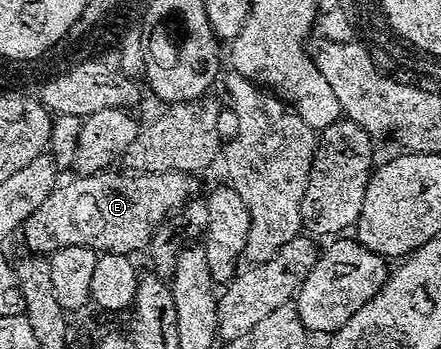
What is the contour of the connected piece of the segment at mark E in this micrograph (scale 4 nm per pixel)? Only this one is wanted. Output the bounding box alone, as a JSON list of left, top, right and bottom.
[20,169,194,257]

